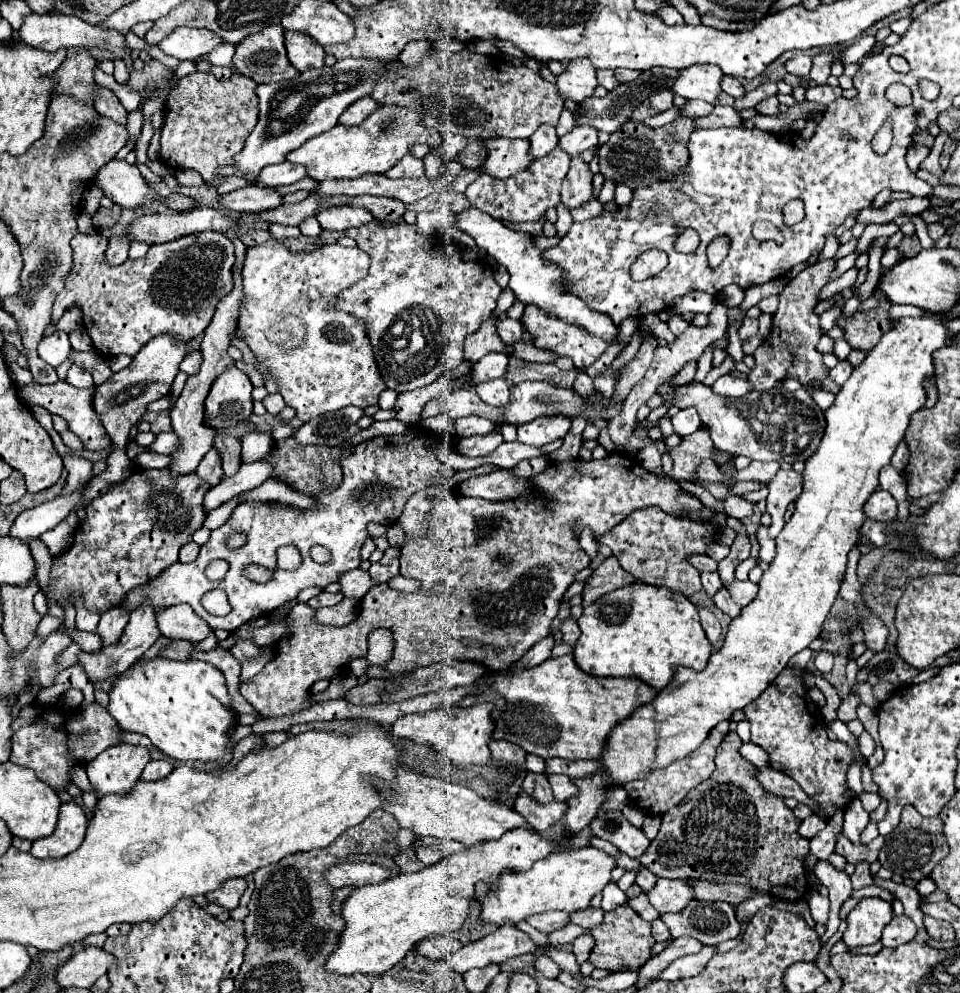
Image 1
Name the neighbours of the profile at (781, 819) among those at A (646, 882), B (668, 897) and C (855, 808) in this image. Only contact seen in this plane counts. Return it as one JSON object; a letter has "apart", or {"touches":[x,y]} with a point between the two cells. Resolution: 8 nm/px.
{"A":{"touches":[651,872]},"B":{"touches":[674,879]},"C":"apart"}

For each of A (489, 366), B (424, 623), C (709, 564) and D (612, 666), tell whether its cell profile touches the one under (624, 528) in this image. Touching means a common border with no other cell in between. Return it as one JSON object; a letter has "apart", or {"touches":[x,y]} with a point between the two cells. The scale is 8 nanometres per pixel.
{"A":"apart","B":{"touches":[636,510]},"C":{"touches":[689,561]},"D":{"touches":[663,588]}}

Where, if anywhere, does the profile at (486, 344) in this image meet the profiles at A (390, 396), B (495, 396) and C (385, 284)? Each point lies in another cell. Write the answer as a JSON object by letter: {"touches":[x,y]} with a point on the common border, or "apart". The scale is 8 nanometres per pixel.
{"A":"apart","B":"apart","C":{"touches":[467,336]}}

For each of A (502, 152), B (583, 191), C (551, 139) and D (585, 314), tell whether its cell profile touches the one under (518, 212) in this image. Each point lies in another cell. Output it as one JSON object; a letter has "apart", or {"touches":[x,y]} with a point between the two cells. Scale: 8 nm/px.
{"A":{"touches":[508,176]},"B":{"touches":[563,179]},"C":{"touches":[546,154]},"D":{"touches":[485,212]}}

